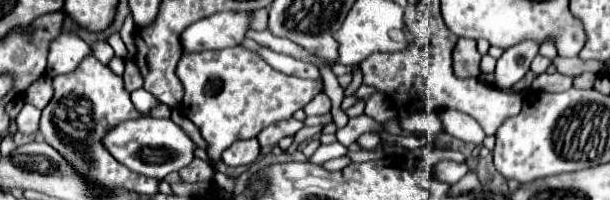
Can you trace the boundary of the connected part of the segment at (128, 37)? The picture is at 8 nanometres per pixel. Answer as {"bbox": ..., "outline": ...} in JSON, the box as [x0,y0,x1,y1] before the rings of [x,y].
{"bbox":[121,16,137,56],"outline":[[[129,16],[123,24],[123,30],[121,30],[121,38],[129,50],[131,56],[137,54],[137,46],[135,46],[135,26],[133,26],[133,16]]]}

